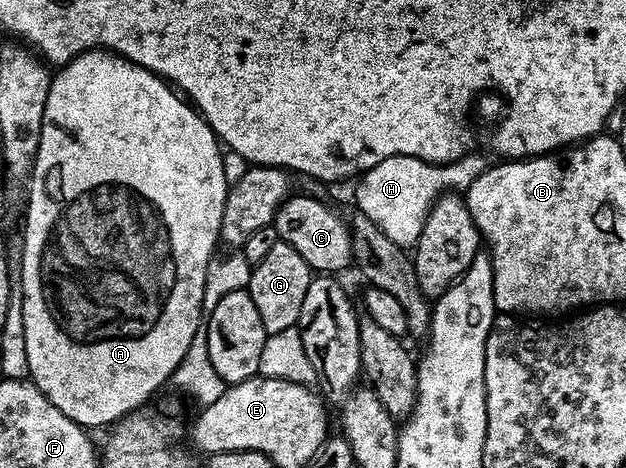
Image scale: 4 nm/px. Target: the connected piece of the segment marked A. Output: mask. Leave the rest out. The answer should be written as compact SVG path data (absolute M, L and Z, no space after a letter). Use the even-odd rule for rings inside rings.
M85 50L51 77L48 104L44 104L40 148L34 157L34 170L28 183L30 199L26 202L20 279L24 324L20 327L20 334L22 346L26 349L26 366L30 369L29 381L78 426L106 428L119 422L124 415L147 405L150 397L165 382L167 385L173 379L174 370L180 360L184 360L184 352L188 352L188 344L192 344L196 332L203 325L202 301L206 273L216 254L214 245L217 247L220 242L218 233L228 189L222 163L223 153L213 128L189 101L179 97L157 74L120 54L109 50Z

